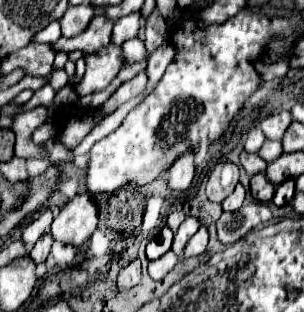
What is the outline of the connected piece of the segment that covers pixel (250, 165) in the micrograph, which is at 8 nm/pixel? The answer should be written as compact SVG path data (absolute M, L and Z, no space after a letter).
M246 151L240 153L240 163L242 163L244 171L246 171L250 177L266 169L266 161L260 159L260 155L252 155L252 153L246 153Z

